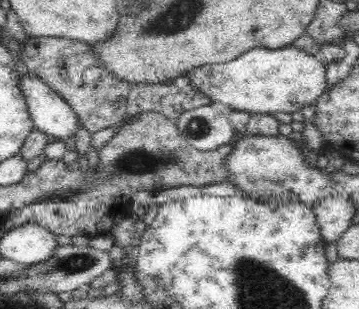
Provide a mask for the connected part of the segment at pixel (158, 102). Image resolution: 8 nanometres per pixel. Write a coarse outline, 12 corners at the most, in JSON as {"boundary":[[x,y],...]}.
{"boundary":[[186,76],[136,83],[129,91],[130,121],[157,111],[176,121],[210,103]]}

